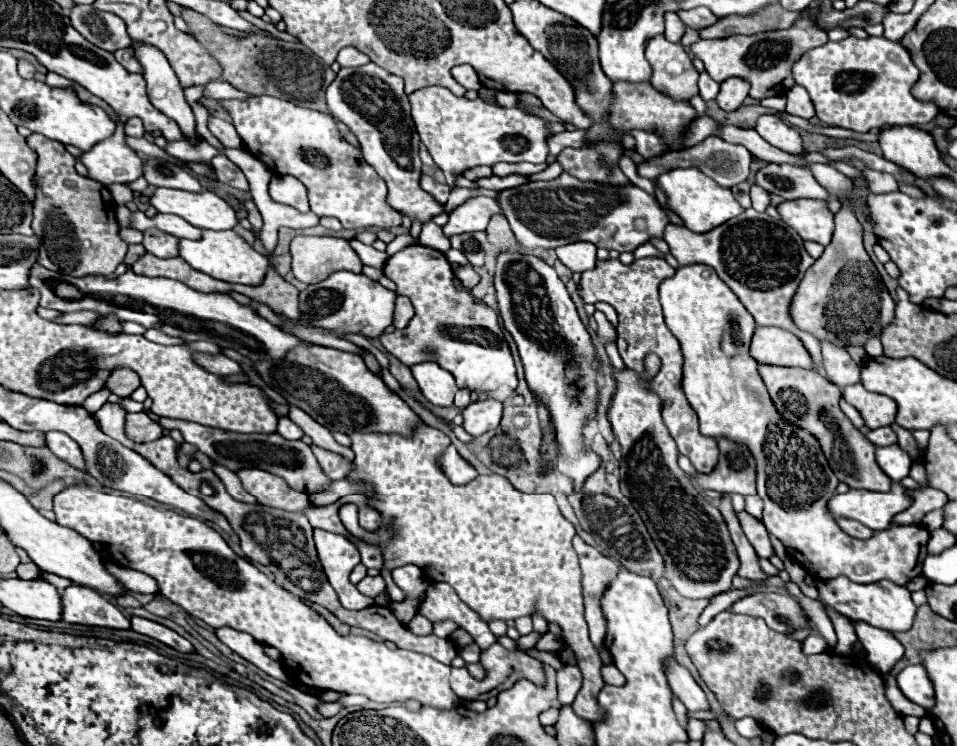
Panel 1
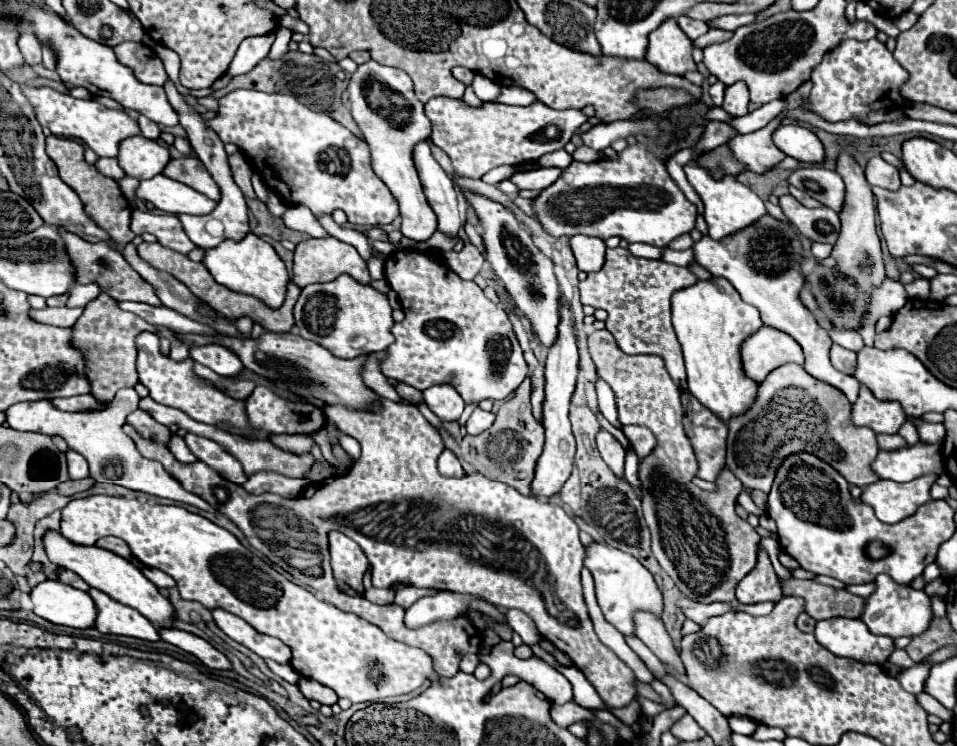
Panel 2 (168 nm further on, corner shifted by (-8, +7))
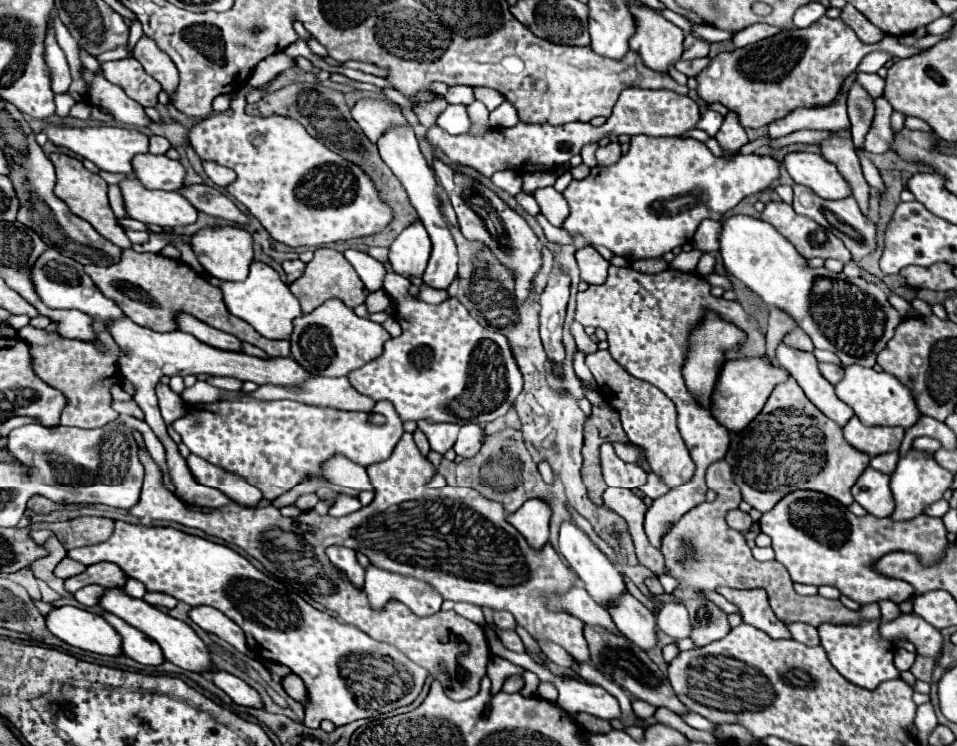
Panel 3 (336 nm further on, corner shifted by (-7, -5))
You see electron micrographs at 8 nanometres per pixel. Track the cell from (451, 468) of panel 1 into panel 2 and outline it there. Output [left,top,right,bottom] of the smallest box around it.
[439,449,465,477]

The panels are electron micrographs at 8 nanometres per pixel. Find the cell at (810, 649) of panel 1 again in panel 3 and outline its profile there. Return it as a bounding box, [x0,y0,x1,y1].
[818,621,900,689]

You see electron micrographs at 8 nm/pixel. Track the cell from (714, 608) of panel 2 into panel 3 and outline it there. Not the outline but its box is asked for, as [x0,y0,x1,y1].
[658,601,692,639]

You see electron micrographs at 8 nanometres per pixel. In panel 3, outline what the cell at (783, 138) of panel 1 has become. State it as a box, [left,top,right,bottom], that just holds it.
[784,153,850,199]

